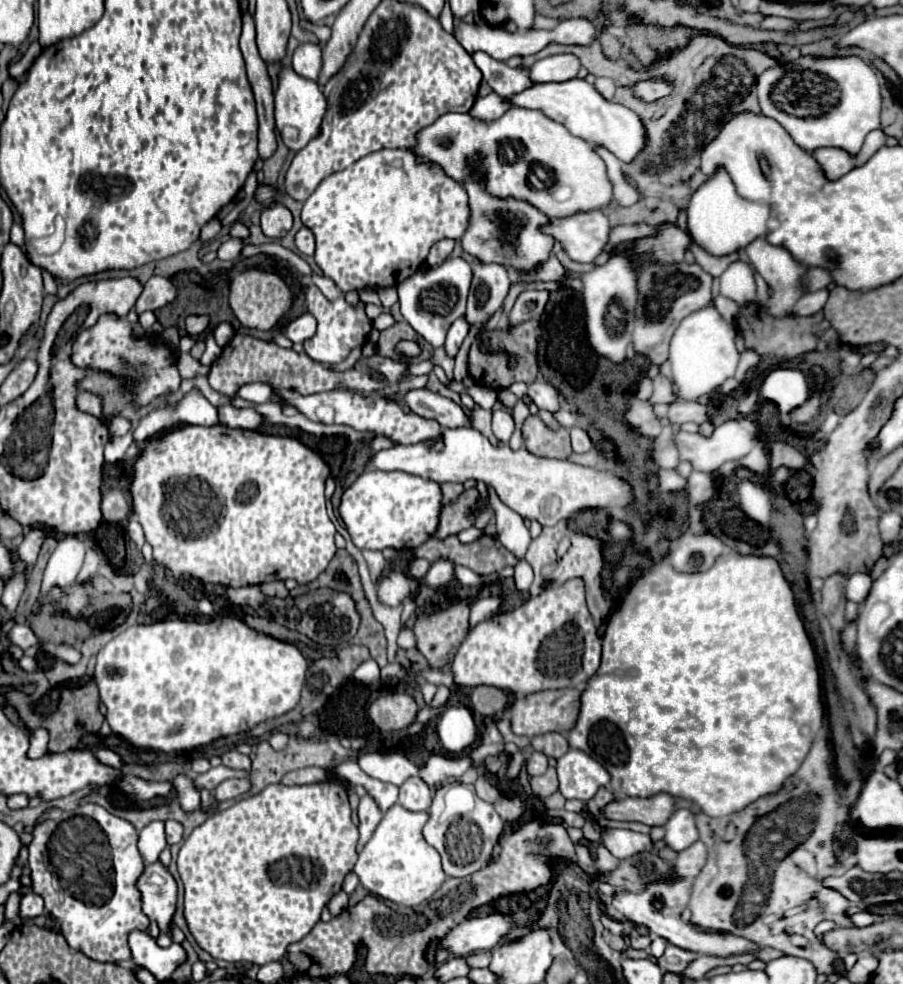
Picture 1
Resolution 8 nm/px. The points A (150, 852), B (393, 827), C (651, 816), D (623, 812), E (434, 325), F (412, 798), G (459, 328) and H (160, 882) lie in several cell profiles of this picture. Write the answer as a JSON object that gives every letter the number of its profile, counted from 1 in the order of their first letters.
{"A":1,"B":2,"C":3,"D":3,"E":4,"F":5,"G":6,"H":7}

